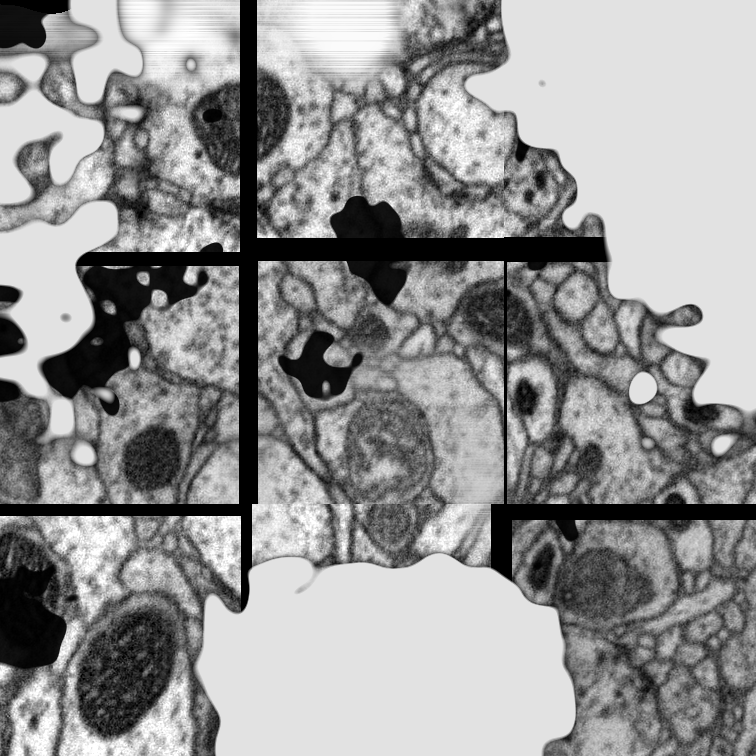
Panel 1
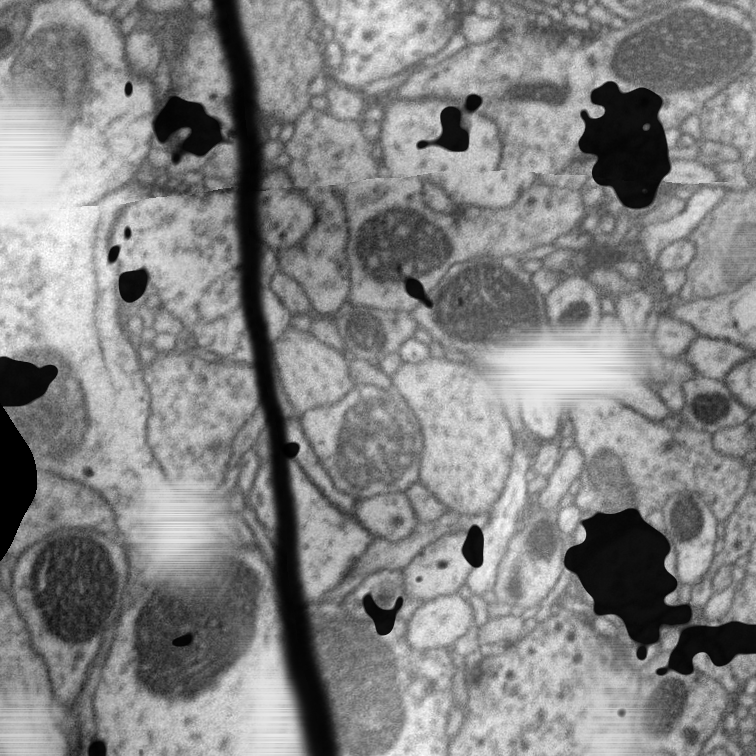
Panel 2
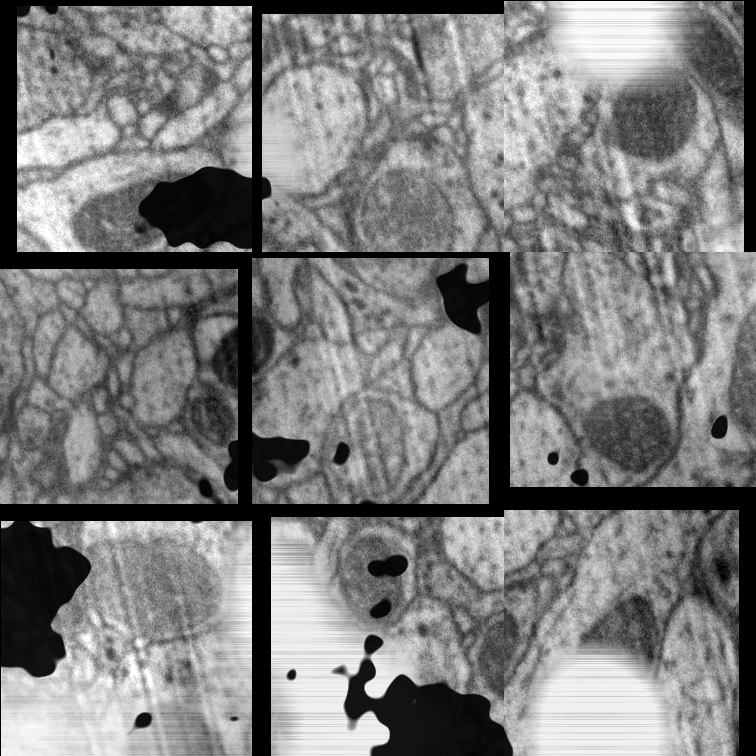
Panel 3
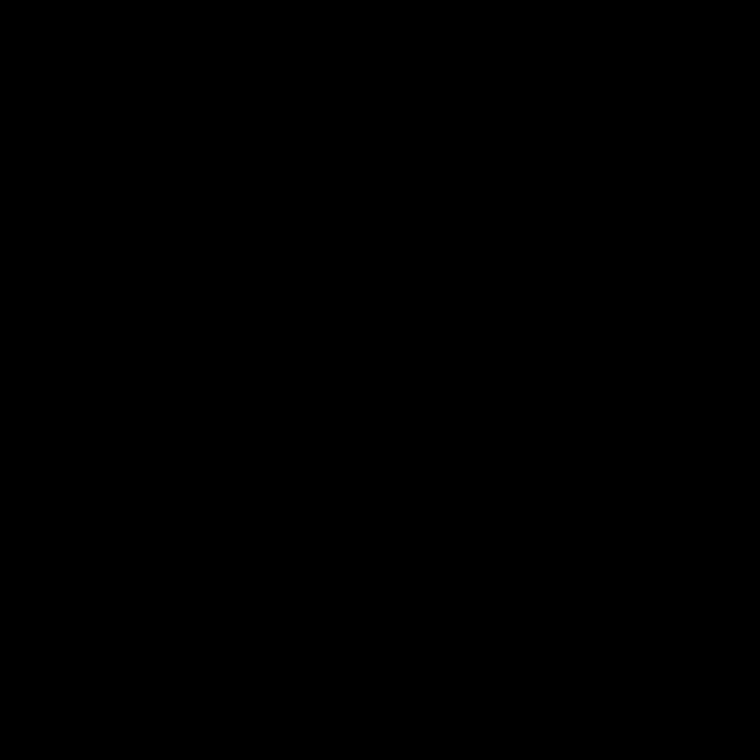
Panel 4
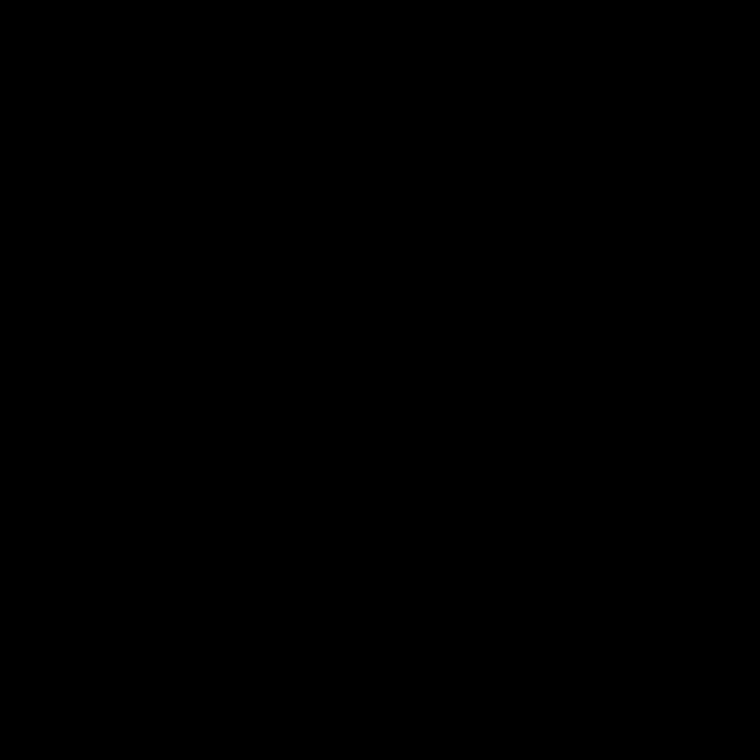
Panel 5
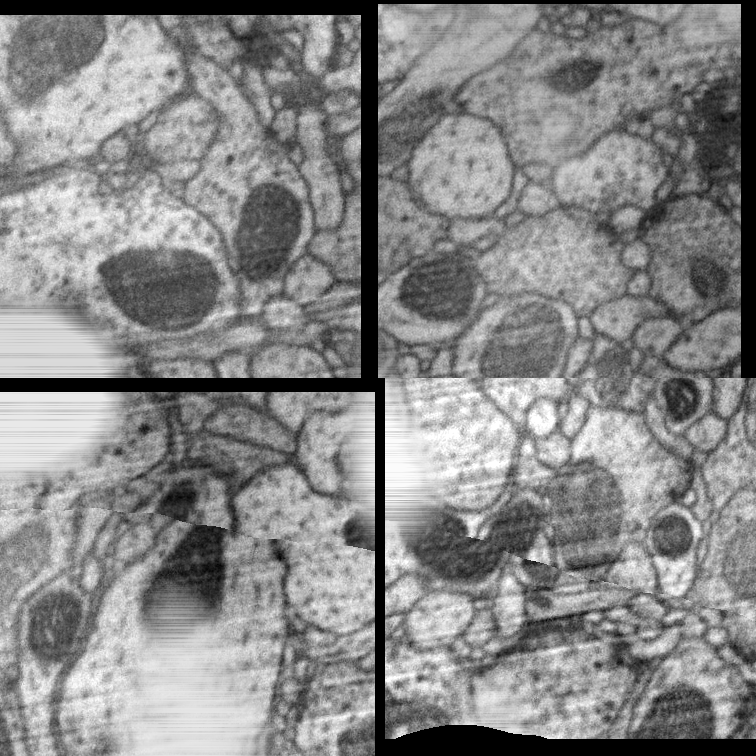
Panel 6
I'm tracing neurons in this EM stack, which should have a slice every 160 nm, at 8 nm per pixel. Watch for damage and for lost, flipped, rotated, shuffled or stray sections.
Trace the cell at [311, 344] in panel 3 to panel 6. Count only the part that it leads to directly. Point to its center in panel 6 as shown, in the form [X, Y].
[467, 445]

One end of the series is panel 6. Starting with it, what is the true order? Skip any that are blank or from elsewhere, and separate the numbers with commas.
6, 2, 1, 3

